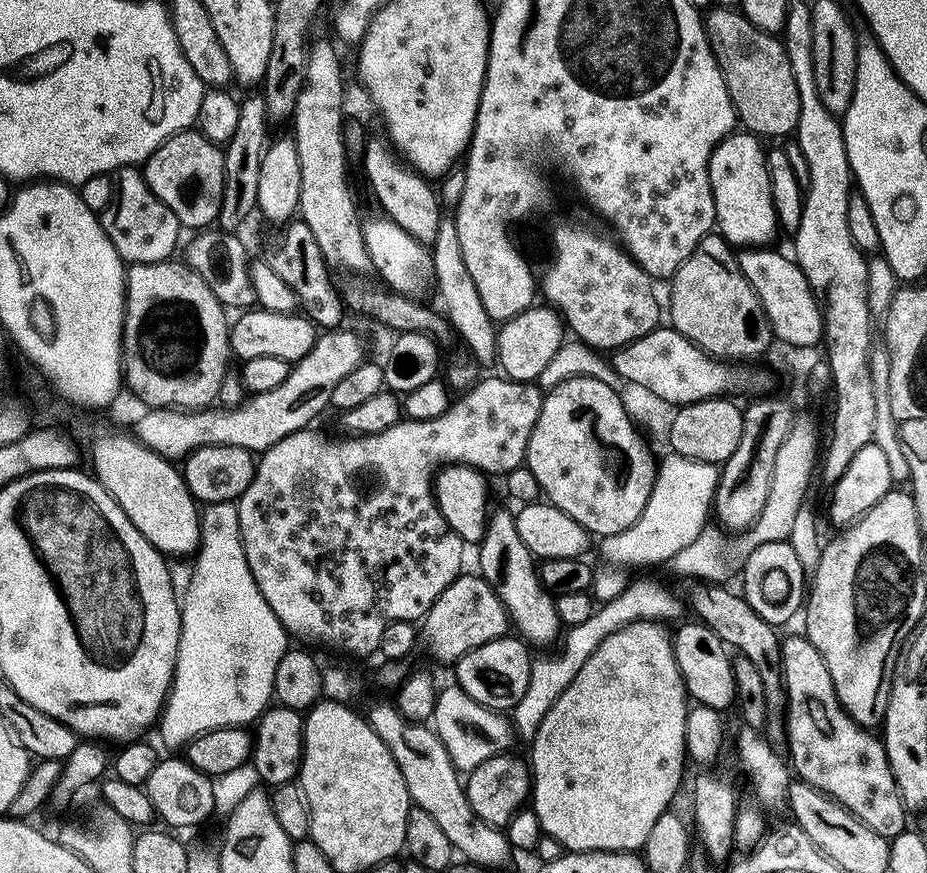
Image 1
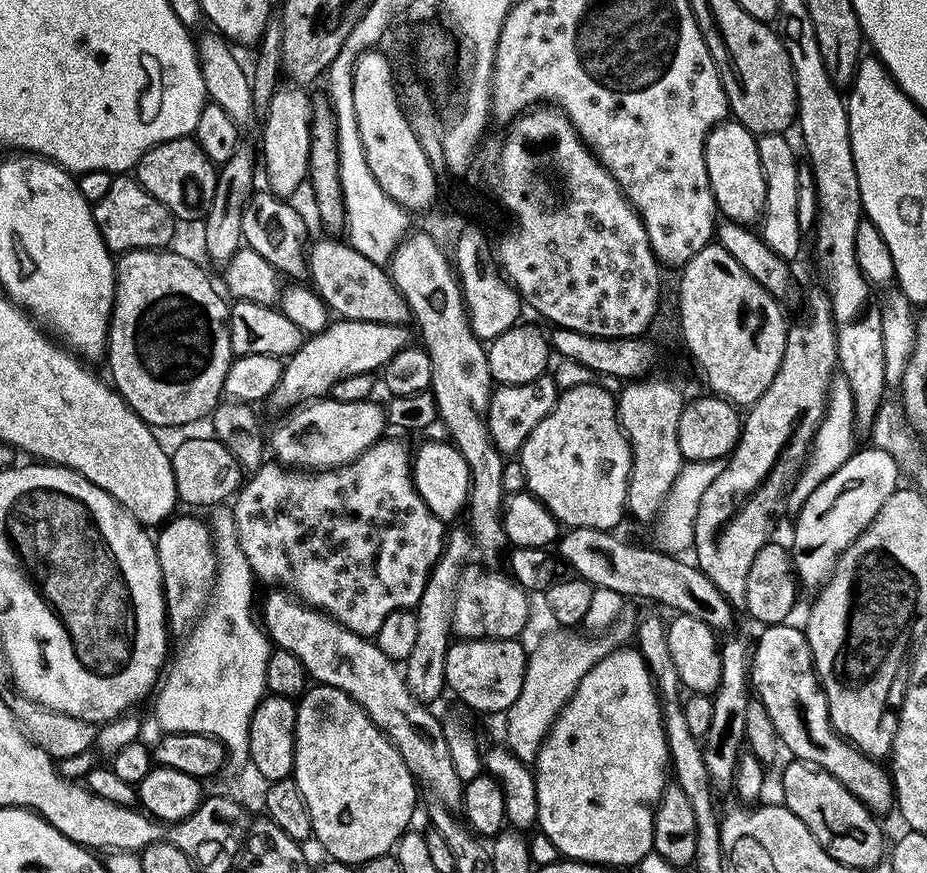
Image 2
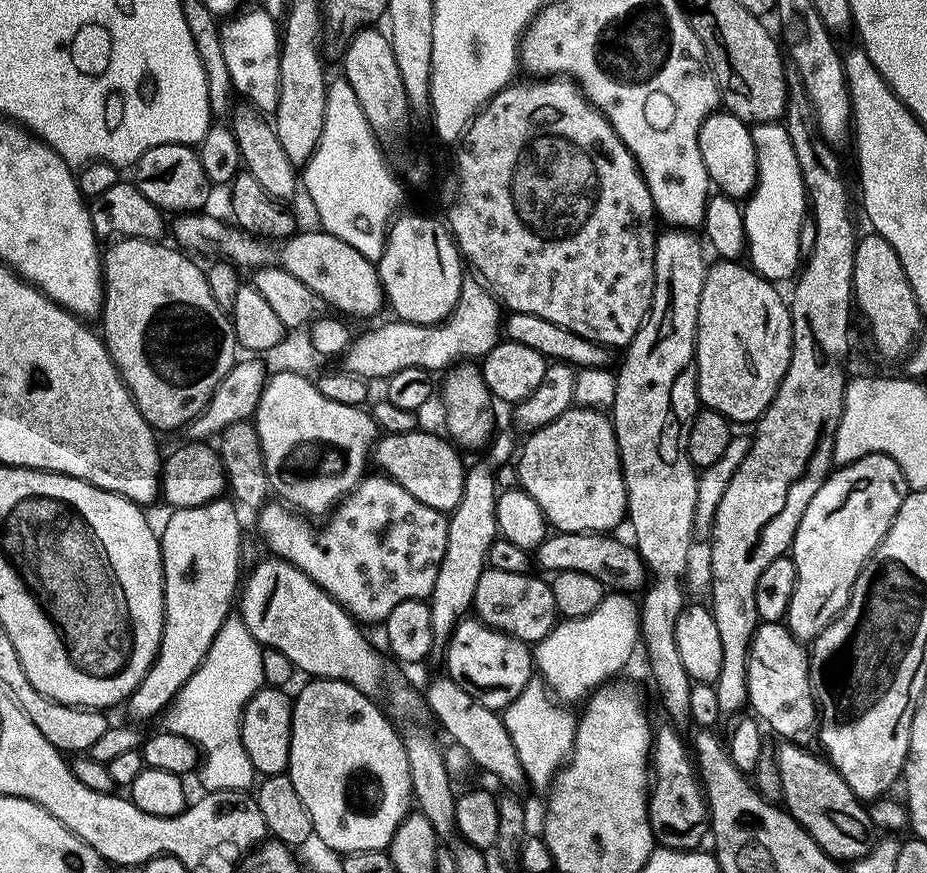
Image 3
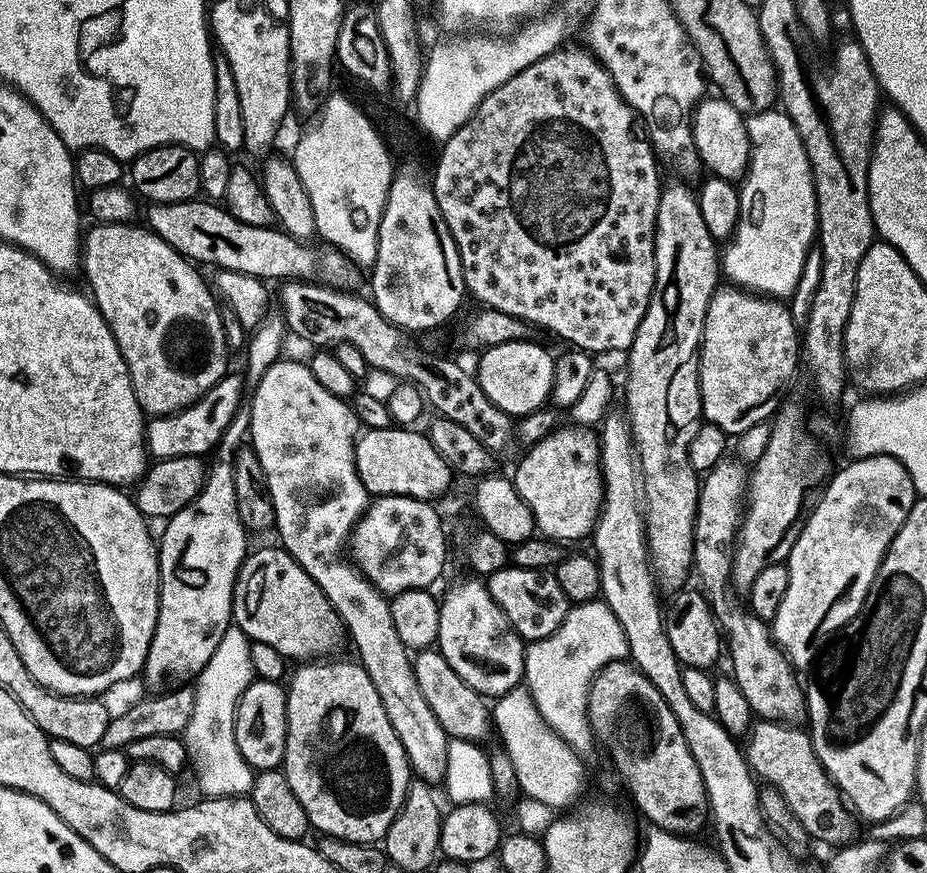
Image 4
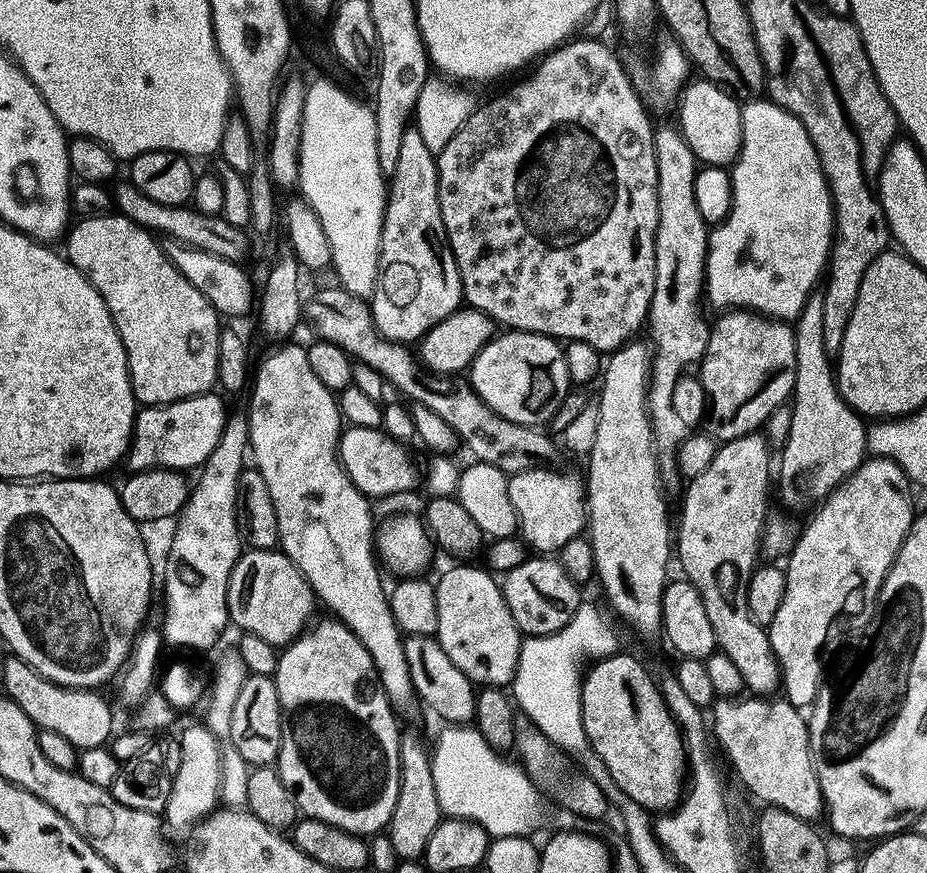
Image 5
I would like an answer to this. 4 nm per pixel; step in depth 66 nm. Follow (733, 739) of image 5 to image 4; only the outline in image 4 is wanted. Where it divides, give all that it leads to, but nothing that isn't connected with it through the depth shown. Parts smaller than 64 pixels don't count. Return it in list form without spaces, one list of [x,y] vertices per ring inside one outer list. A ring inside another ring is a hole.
[[[756,722],[752,724],[746,742],[748,767],[761,781],[770,782],[771,787],[780,791],[813,841],[821,840],[835,846],[857,843],[857,817],[850,811],[836,783],[826,774],[812,745],[811,735],[805,729],[803,732],[800,726],[783,722]]]

